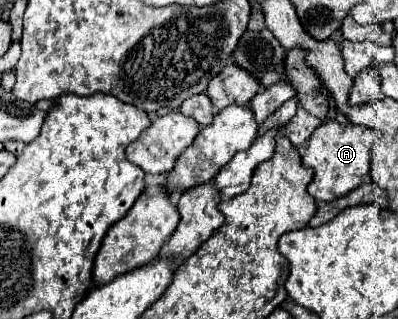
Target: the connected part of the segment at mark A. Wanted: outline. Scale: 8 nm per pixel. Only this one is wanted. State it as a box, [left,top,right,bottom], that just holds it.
[303,119,377,203]

